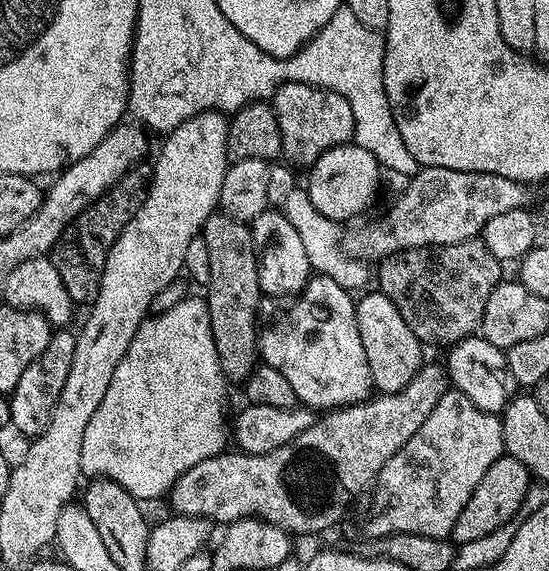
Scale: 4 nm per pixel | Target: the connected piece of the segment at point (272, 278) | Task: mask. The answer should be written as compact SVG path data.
M279 208L263 210L261 216L253 219L249 225L255 245L255 255L257 256L257 280L259 281L260 291L266 297L268 294L271 297L268 299L271 300L290 300L296 294L300 294L307 287L307 282L313 277L308 239L301 232L297 232L297 228L293 228L293 224L289 224L289 220L284 216L282 209Z

